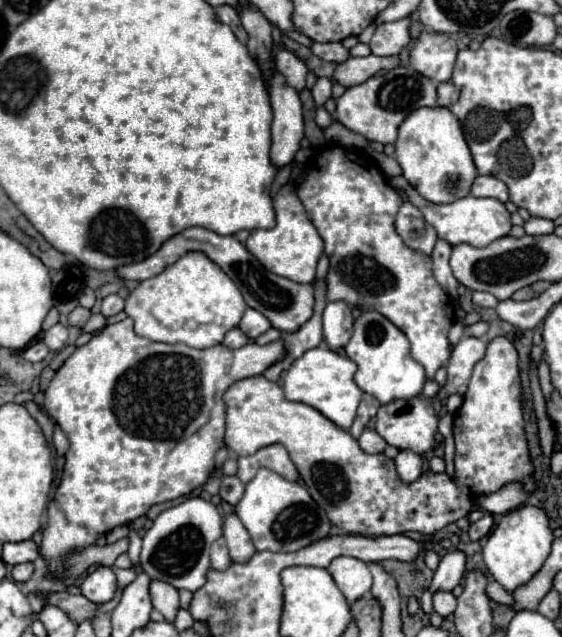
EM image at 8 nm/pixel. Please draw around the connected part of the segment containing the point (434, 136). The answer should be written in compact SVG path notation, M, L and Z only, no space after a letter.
M422 107L412 111L398 129L394 155L408 183L432 203L454 203L466 197L478 177L462 125L446 107Z

